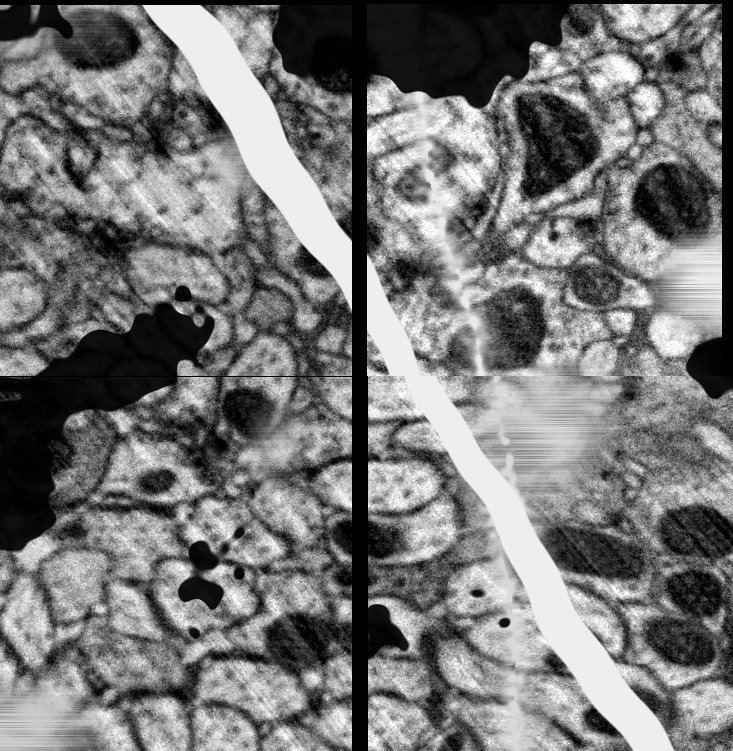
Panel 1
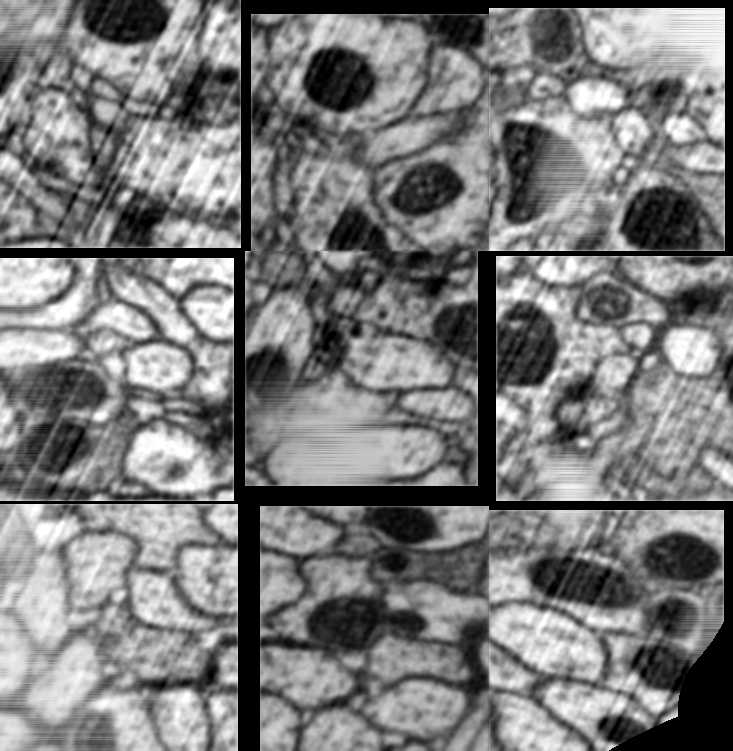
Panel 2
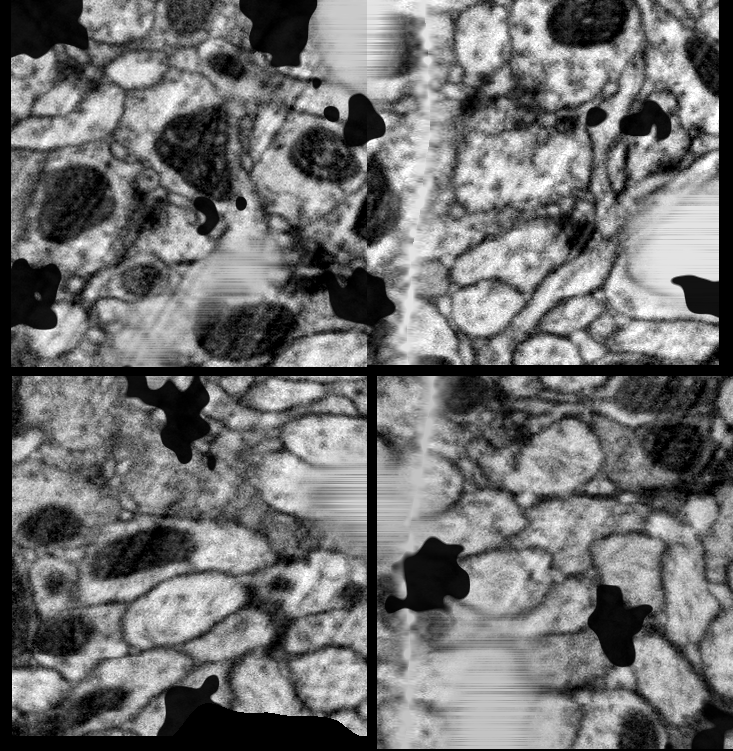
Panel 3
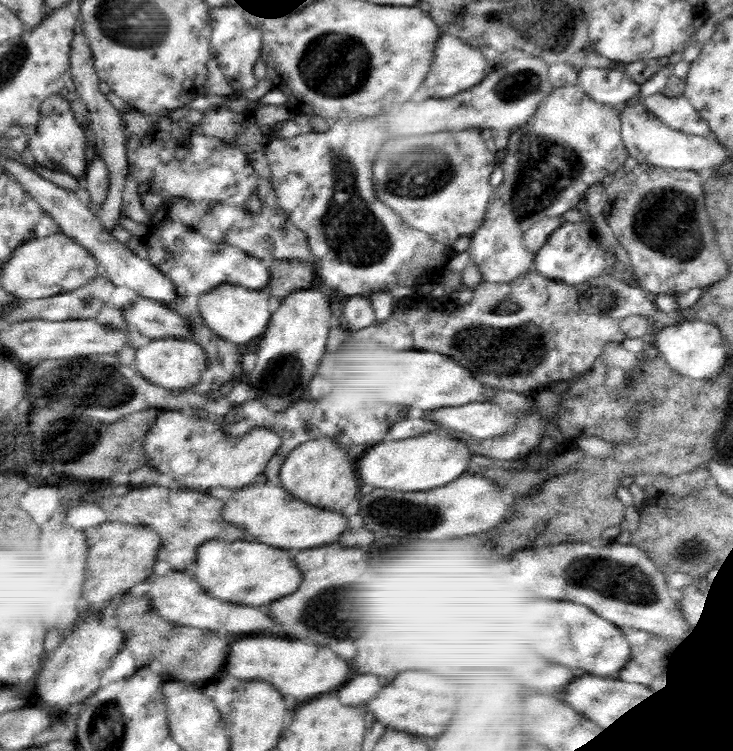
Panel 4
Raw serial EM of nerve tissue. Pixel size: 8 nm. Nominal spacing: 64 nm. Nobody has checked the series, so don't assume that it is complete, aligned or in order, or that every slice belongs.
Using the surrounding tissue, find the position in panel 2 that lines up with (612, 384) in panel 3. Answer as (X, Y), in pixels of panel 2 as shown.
(119, 384)

